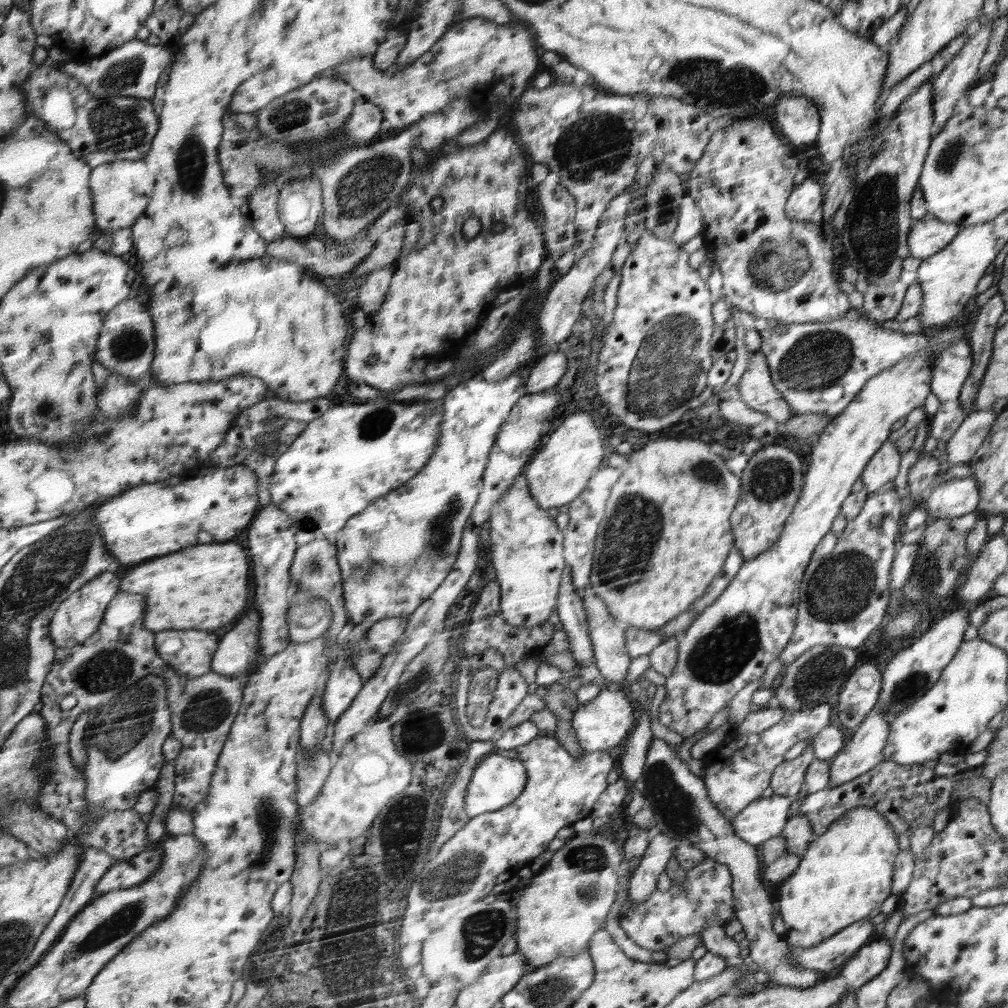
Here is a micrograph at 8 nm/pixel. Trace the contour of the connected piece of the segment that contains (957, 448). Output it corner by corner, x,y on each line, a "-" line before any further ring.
992,407
977,410
967,416
957,431
946,442
946,454
950,467
958,462
969,463
976,454
985,438
989,436
990,429
997,420
998,414

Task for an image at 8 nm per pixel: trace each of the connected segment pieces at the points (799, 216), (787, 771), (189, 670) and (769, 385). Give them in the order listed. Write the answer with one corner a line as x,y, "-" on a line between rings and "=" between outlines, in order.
804,180
799,186
794,186
790,193
786,210
789,217
794,220
811,220
816,209
824,204
825,197
822,195
822,188
816,180
=
807,739
809,745
800,756
793,760
787,760
784,764
774,769
773,784
770,785
774,795
796,797
799,792
803,791
806,769
815,759
812,739
=
170,630
157,633
162,659
185,678
198,678
213,671
221,640
206,630
=
750,353
748,368
740,379
740,394
752,410
767,414
776,424
784,424
795,415
774,386
768,359
761,353

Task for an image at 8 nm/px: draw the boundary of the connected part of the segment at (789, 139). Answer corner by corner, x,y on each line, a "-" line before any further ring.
782,96
776,106
776,122
786,143
795,150
813,147
820,132
818,108
805,96

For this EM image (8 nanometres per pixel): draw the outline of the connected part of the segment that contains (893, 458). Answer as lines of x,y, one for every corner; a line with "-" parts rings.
894,441
885,442
878,452
874,453
872,460
861,474
864,489
867,492
874,492
893,482
899,473
901,455
902,452
896,448

